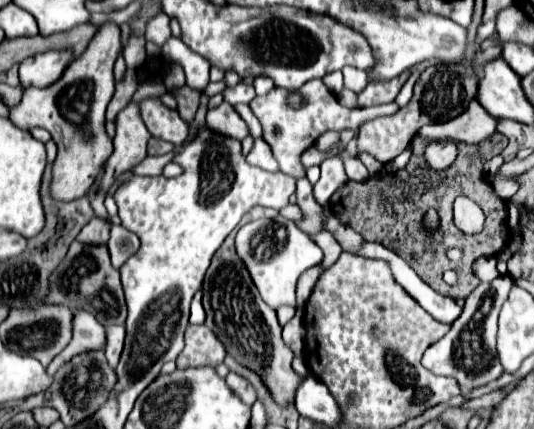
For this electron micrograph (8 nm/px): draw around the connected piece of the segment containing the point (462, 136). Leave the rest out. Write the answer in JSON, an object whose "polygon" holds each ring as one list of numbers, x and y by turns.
{"polygon":[[474,99,468,109,452,121,426,125,420,129,420,135,428,141,454,141,454,143,468,143,476,145,494,135,496,119,486,113,486,109]]}

